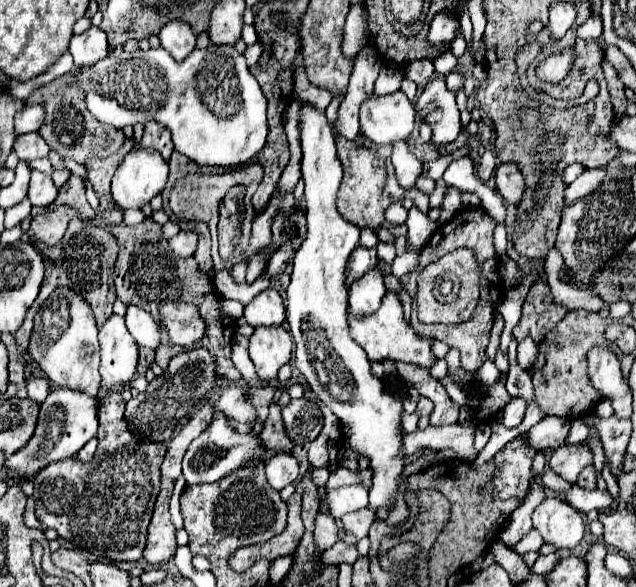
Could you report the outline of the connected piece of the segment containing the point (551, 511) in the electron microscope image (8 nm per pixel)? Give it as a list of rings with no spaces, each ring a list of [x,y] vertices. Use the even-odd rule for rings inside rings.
[[[546,498],[532,514],[534,528],[546,544],[560,548],[574,548],[584,536],[582,514],[560,498]]]

